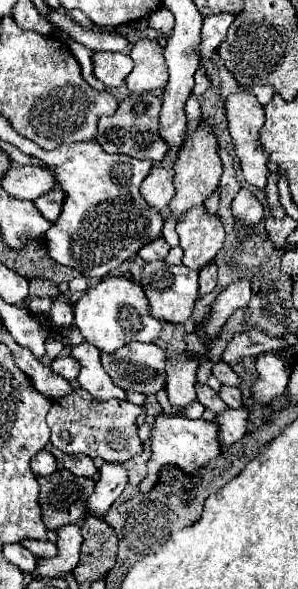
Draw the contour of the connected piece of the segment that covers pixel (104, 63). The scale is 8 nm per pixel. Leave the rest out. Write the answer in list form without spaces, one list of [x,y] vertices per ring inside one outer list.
[[[93,53],[93,67],[97,79],[101,79],[107,87],[119,87],[125,83],[127,75],[133,69],[133,59],[127,53]]]

